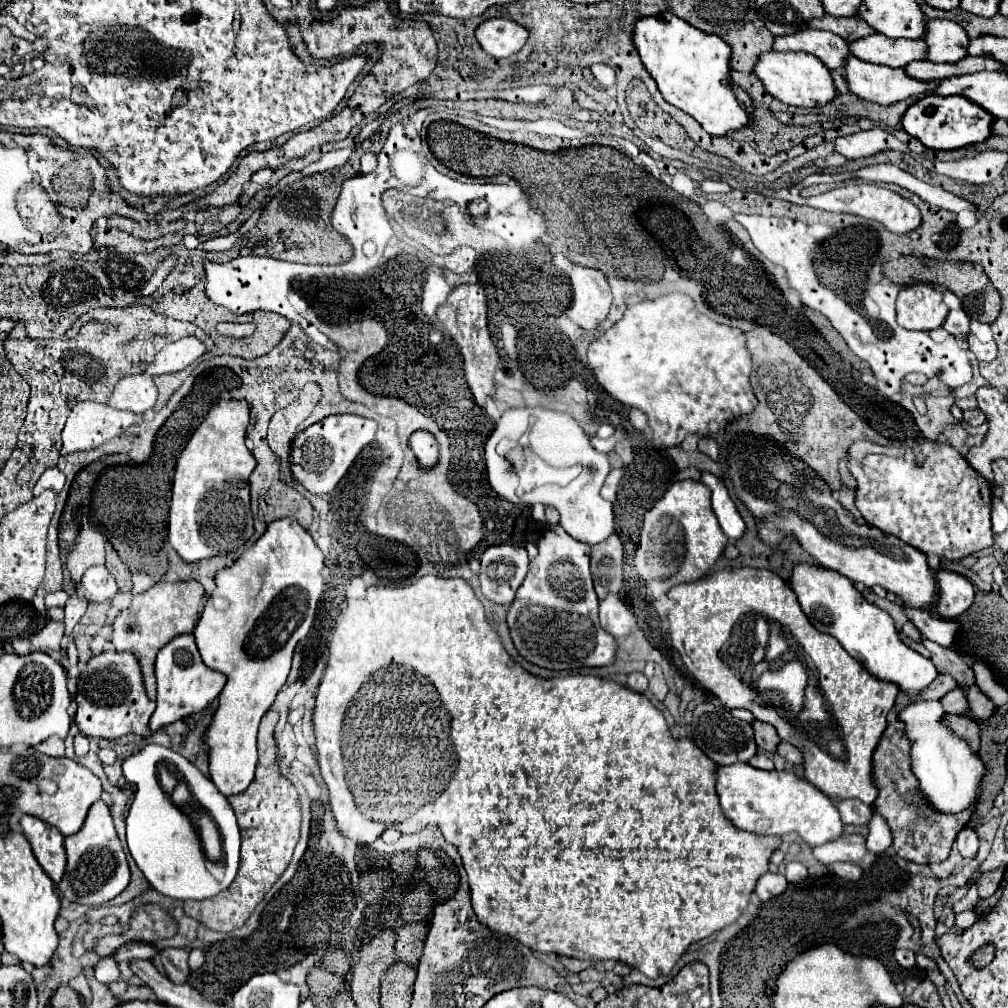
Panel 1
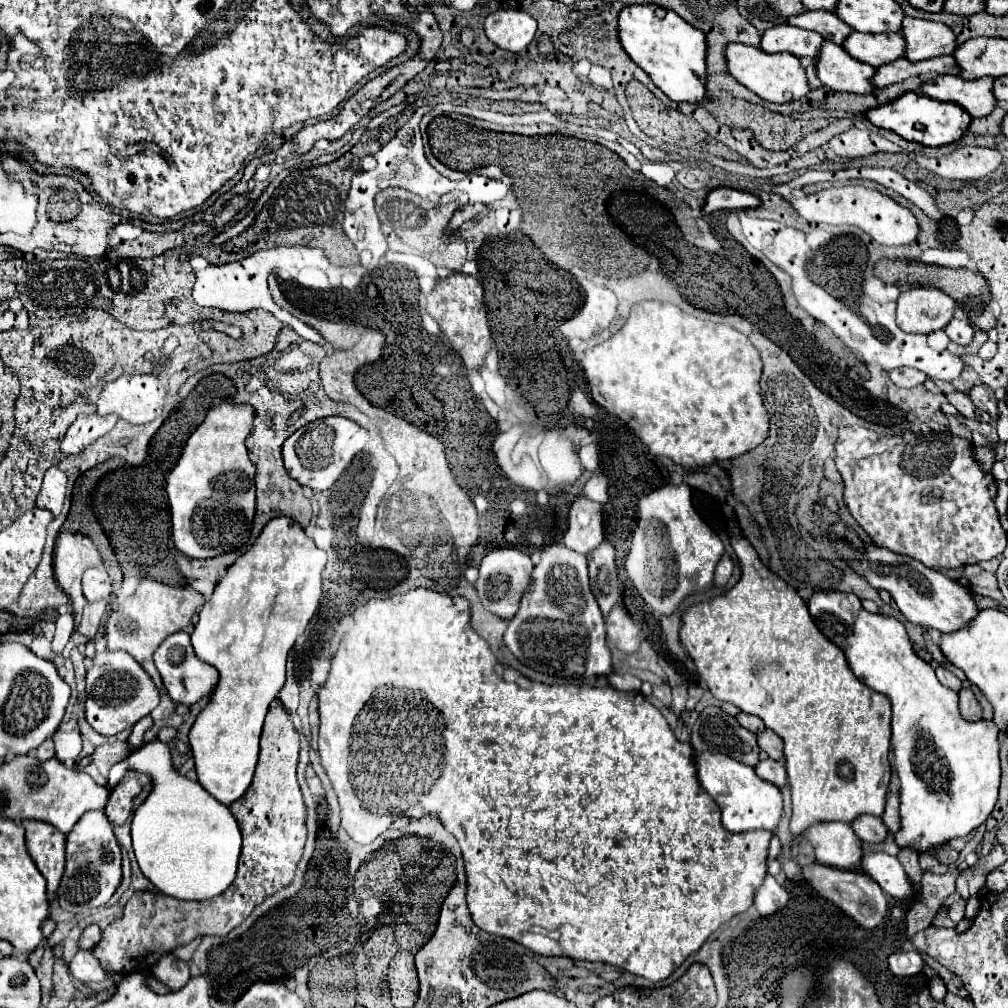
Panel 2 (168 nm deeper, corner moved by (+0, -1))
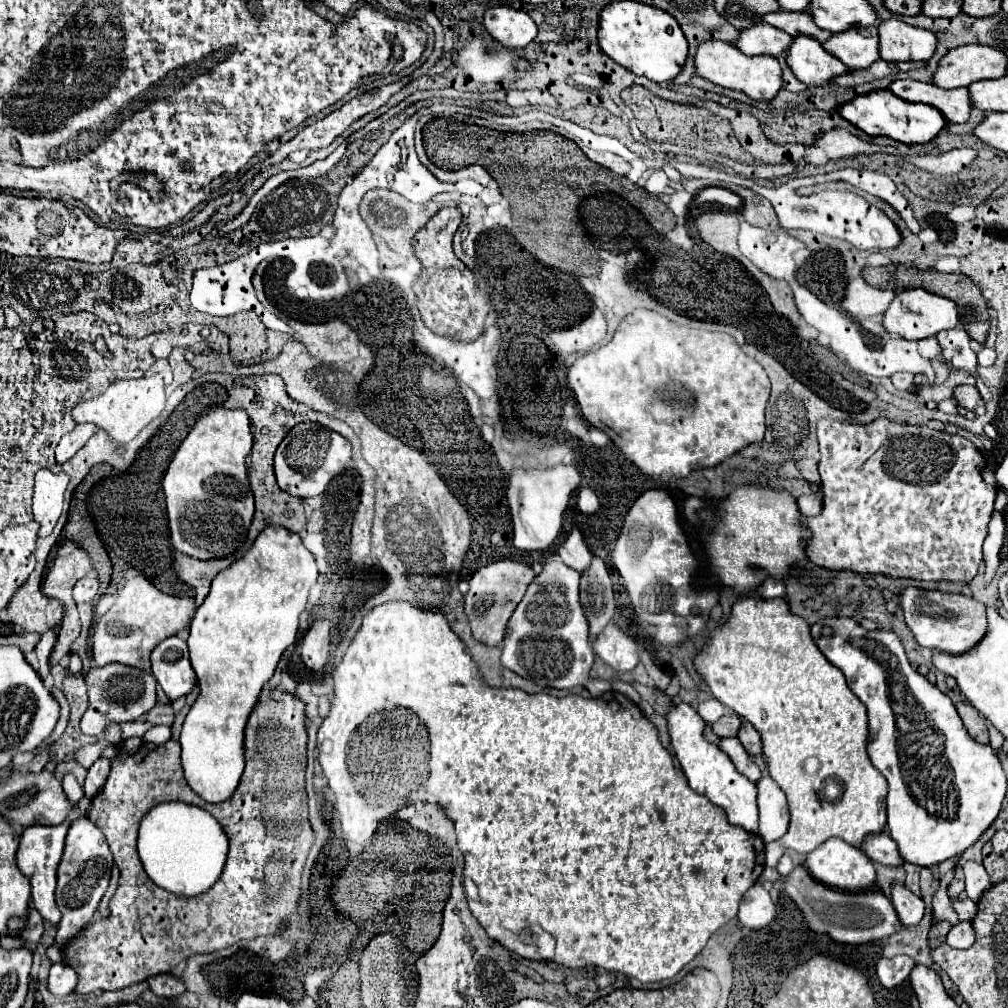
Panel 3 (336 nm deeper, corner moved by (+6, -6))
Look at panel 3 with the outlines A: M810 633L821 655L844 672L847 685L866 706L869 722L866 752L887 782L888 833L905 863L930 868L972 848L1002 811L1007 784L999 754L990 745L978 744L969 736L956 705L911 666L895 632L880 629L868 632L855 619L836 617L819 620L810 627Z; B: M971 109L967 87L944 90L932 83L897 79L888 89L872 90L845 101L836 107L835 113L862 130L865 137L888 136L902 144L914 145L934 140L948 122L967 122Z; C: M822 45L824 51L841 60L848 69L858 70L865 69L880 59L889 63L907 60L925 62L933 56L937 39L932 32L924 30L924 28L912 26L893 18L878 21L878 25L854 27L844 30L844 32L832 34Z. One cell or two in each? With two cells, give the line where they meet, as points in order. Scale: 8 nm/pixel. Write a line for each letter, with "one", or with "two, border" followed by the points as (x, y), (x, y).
A: one
B: two, border (887, 89), (890, 89), (901, 99), (925, 103), (934, 107), (948, 121)
C: two, border (876, 25), (877, 48), (880, 58)

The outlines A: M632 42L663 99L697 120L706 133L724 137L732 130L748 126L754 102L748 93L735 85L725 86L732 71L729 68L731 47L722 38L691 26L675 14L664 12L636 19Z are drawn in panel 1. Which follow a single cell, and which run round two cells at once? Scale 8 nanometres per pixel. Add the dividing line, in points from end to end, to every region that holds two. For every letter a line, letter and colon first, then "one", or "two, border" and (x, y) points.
A: one

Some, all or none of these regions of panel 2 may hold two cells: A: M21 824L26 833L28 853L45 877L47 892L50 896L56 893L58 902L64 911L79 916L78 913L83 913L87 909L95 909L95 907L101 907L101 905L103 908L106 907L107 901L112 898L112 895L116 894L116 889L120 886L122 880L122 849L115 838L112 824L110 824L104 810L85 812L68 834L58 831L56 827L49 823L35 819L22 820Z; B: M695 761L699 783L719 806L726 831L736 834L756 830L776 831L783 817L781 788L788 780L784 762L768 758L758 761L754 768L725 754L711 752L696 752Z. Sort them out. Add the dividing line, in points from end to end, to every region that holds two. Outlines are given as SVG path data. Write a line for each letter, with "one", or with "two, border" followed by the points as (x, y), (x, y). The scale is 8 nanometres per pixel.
A: two, border (66, 834), (65, 866), (56, 893)
B: two, border (755, 768), (754, 771), (759, 776), (780, 788)

